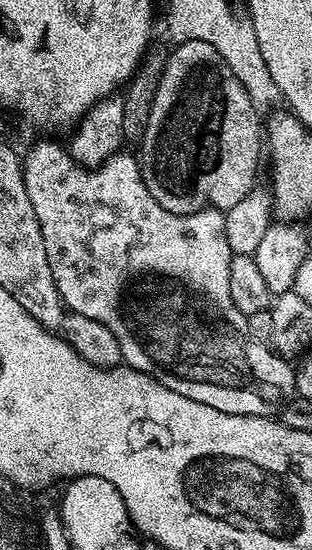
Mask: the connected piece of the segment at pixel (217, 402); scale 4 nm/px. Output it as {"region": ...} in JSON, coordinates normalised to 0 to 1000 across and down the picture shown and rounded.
{"region":[[[125,255],[67,284],[74,300],[74,329],[93,353],[93,367],[106,367],[106,382],[119,389],[119,404],[131,411],[131,425],[144,440],[144,469],[157,469],[157,491],[170,498],[170,513],[183,520],[189,538],[224,565],[272,571],[272,578],[298,578],[362,600],[362,615],[388,622],[391,660],[442,676],[478,680],[516,702],[542,702],[542,709],[567,709],[567,716],[593,716],[593,724],[619,724],[619,731],[657,731],[657,738],[683,738],[683,745],[708,745],[721,753],[772,753],[776,756],[869,756],[875,745],[904,744],[923,727],[949,718],[949,671],[920,662],[923,656],[872,636],[853,624],[792,625],[795,576],[753,558],[740,540],[740,467],[747,464],[734,440],[724,438],[724,396],[699,378],[673,375],[609,385],[606,389],[554,389],[478,353],[478,338],[465,338],[458,315],[446,311],[446,295],[429,282],[362,280],[314,305],[272,305],[228,285],[224,275],[163,255]]]}

